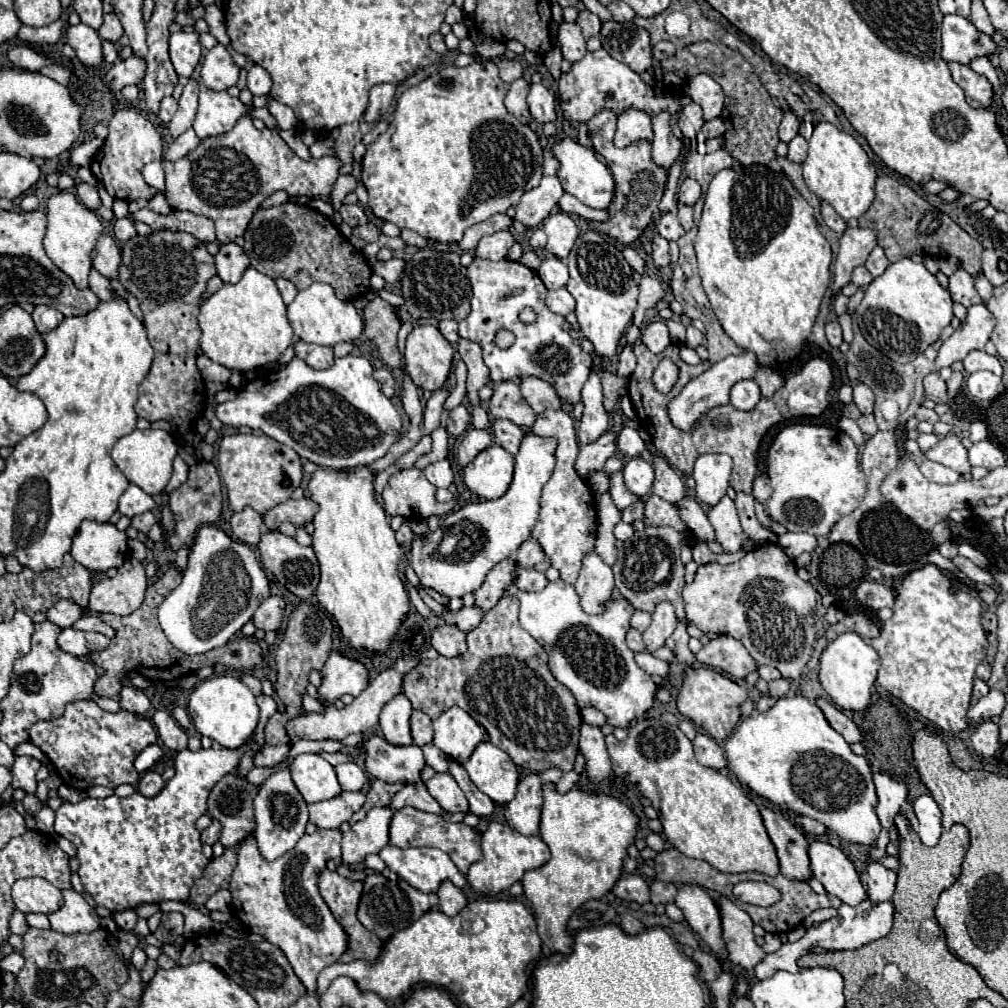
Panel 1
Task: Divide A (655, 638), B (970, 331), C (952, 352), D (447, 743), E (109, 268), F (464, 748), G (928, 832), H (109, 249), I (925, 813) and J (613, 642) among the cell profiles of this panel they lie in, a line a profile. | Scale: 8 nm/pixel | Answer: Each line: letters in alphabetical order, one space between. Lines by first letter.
A
B C
D F
E H
G I
J

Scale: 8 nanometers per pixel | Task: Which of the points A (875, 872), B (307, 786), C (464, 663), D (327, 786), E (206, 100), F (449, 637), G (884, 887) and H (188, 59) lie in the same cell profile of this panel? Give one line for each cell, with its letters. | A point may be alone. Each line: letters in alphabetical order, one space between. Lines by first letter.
A G
B D
C
E
F
H

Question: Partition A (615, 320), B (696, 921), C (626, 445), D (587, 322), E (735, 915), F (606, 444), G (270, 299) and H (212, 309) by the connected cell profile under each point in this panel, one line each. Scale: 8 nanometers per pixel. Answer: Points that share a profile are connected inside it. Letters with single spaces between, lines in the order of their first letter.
A D
B
C
E
F
G H

